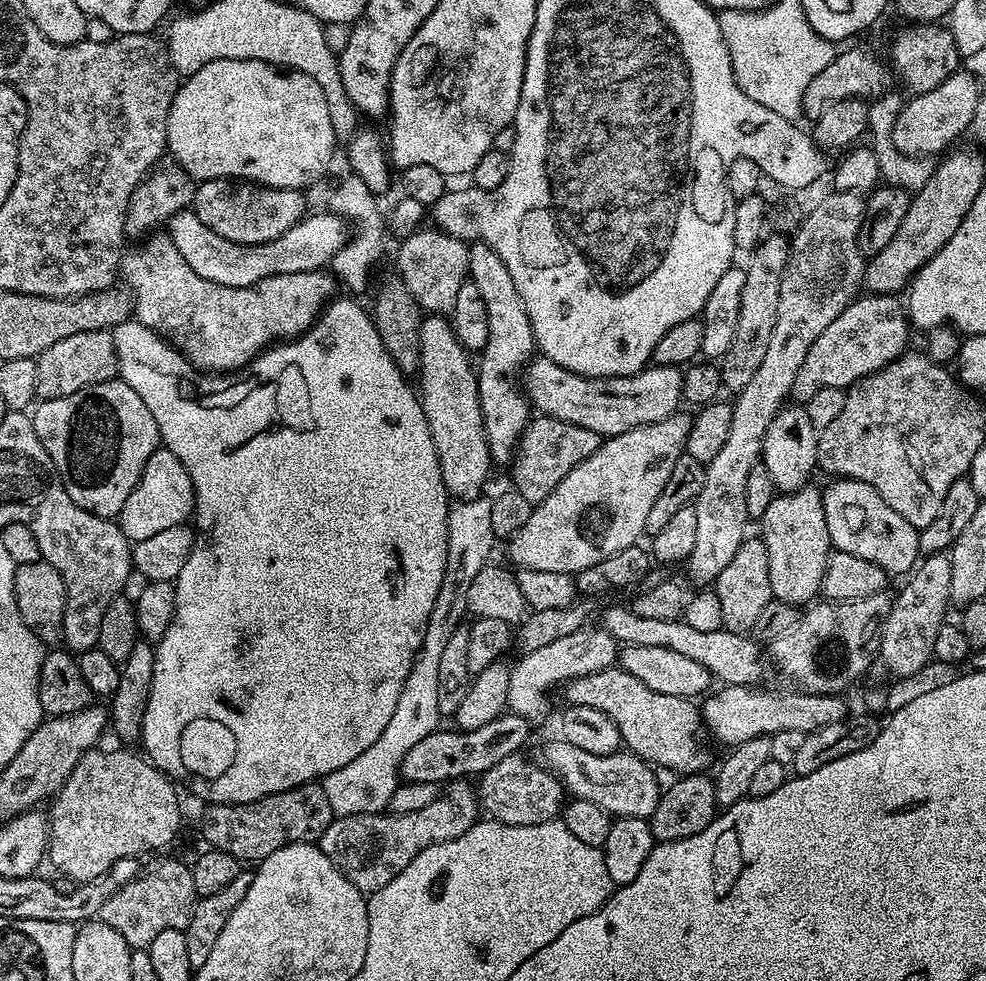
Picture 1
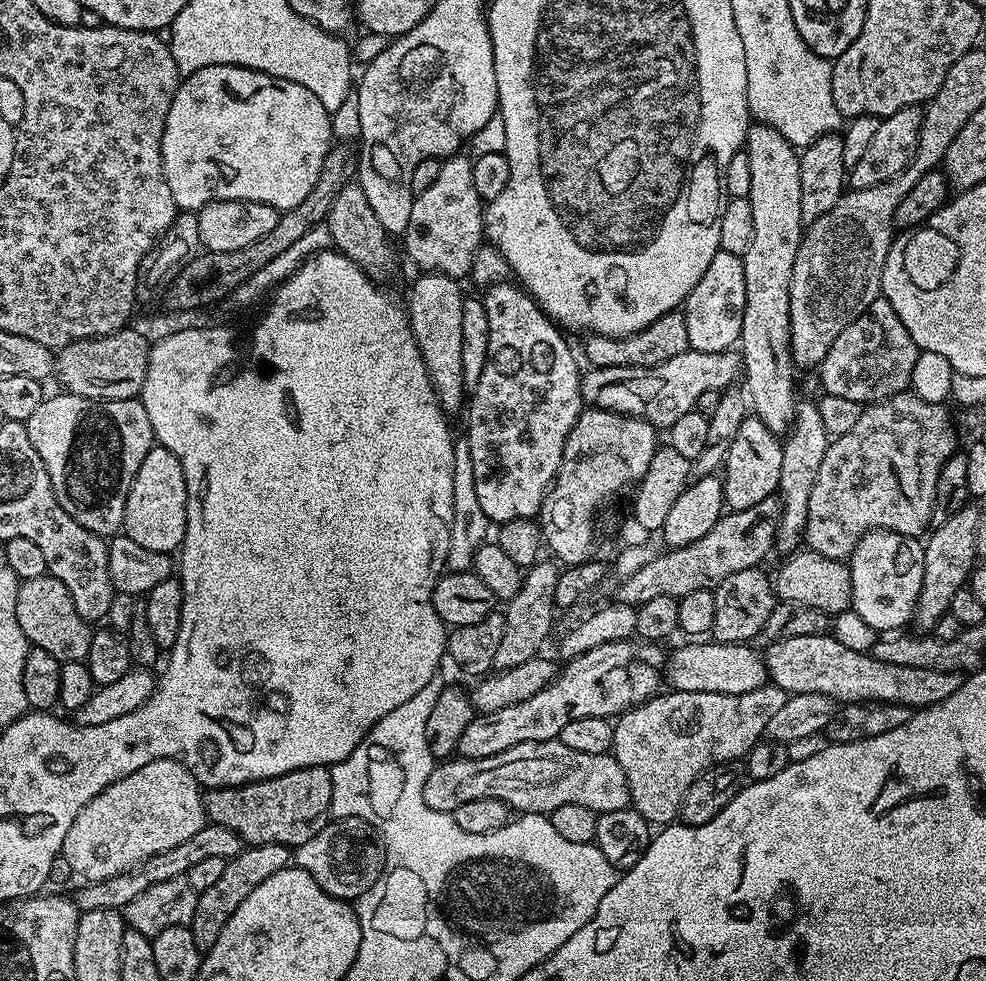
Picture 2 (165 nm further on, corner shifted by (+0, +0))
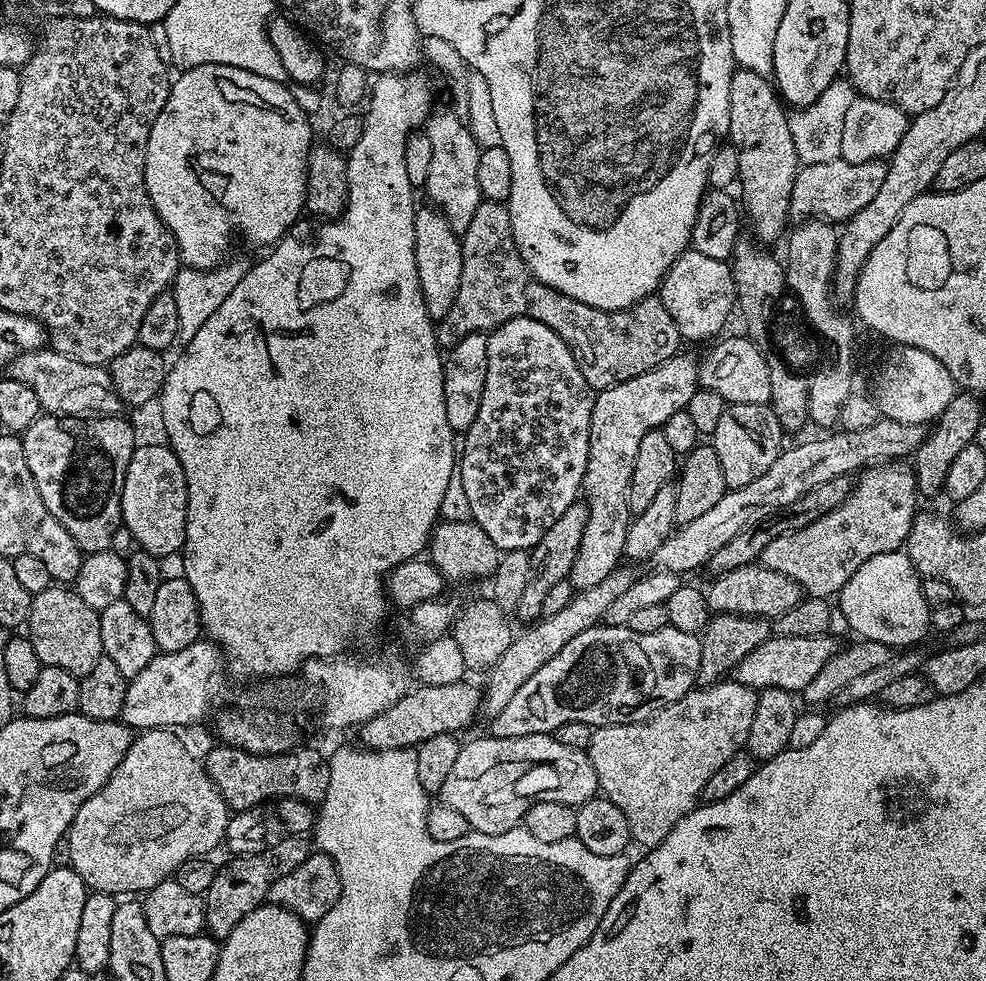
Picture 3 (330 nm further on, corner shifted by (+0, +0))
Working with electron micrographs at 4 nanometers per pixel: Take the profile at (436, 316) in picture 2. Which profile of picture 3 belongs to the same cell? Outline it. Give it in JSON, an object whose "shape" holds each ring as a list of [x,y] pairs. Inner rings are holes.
{"shape":[[[435,206],[427,207],[417,207],[414,218],[414,262],[418,266],[418,286],[422,286],[422,298],[426,300],[426,310],[432,315],[433,321],[439,322],[446,314],[450,314],[450,306],[454,306],[454,298],[458,298],[458,285],[462,283],[462,246],[460,245],[461,237],[452,229],[450,222],[446,222],[444,215]]]}

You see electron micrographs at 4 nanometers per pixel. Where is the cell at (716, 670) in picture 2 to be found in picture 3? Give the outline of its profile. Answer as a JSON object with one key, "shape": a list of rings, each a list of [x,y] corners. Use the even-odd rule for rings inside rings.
{"shape":[[[832,634],[811,636],[810,638],[790,638],[789,636],[769,636],[758,650],[750,650],[742,662],[734,669],[734,679],[742,686],[761,688],[777,688],[793,694],[803,693],[810,681],[818,675],[818,670],[830,662],[830,658],[838,650],[838,643]]]}

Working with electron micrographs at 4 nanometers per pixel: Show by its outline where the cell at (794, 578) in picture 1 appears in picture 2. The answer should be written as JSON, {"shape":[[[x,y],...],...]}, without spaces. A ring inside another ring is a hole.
{"shape":[[[801,399],[796,406],[796,413],[792,419],[792,427],[783,437],[782,443],[782,478],[778,495],[782,506],[782,518],[778,522],[776,531],[777,553],[791,554],[801,547],[806,518],[808,517],[808,503],[810,490],[814,490],[814,478],[818,478],[818,466],[822,466],[822,458],[826,454],[830,437],[822,426],[822,418],[818,415],[818,406],[811,399]]]}

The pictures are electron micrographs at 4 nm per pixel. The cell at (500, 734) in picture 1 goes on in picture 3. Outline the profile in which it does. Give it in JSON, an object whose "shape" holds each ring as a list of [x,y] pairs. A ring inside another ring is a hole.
{"shape":[[[603,622],[590,630],[582,630],[578,638],[570,638],[542,670],[537,670],[518,690],[514,698],[502,706],[497,716],[491,717],[491,735],[498,738],[522,738],[530,734],[554,734],[566,722],[586,722],[593,726],[606,724],[637,724],[668,704],[678,702],[697,683],[700,665],[700,638],[682,630],[666,627],[660,632],[638,634],[626,626]]]}

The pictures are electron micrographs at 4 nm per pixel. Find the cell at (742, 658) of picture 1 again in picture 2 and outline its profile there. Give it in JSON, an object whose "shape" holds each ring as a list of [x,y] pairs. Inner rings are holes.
{"shape":[[[809,634],[803,638],[786,638],[785,640],[773,640],[767,645],[768,649],[763,649],[764,665],[768,671],[768,678],[771,683],[776,684],[783,692],[797,696],[798,694],[826,694],[831,700],[839,702],[841,705],[849,704],[881,704],[882,702],[890,702],[891,704],[901,704],[913,710],[919,710],[926,706],[934,706],[938,702],[942,702],[942,698],[950,698],[950,694],[954,694],[954,690],[958,690],[964,685],[965,677],[958,672],[947,672],[946,670],[917,670],[914,666],[893,666],[890,662],[878,662],[876,658],[871,656],[867,651],[859,652],[856,648],[851,648],[848,644],[843,644],[840,640],[835,640],[832,634],[823,636],[815,636]]]}

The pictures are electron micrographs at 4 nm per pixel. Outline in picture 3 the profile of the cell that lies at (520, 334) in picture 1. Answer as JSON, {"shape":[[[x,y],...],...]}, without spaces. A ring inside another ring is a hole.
{"shape":[[[525,316],[514,318],[502,326],[493,328],[487,333],[487,337],[486,386],[482,390],[482,406],[478,406],[478,418],[474,418],[474,422],[470,422],[468,431],[463,433],[464,448],[462,444],[458,452],[458,470],[462,474],[462,490],[466,490],[466,502],[470,502],[471,519],[478,526],[482,526],[486,534],[490,534],[490,542],[494,542],[494,546],[498,546],[501,553],[531,550],[538,542],[538,538],[542,538],[542,534],[546,534],[546,530],[550,530],[550,526],[554,526],[554,522],[558,522],[558,518],[562,518],[562,514],[566,514],[566,510],[570,505],[577,503],[581,495],[586,462],[590,454],[590,418],[594,390],[586,382],[586,378],[582,378],[582,370],[578,370],[578,362],[574,362],[574,354],[570,354],[566,342],[562,342],[562,338],[558,338],[558,334],[550,330],[550,326],[534,318]]]}

